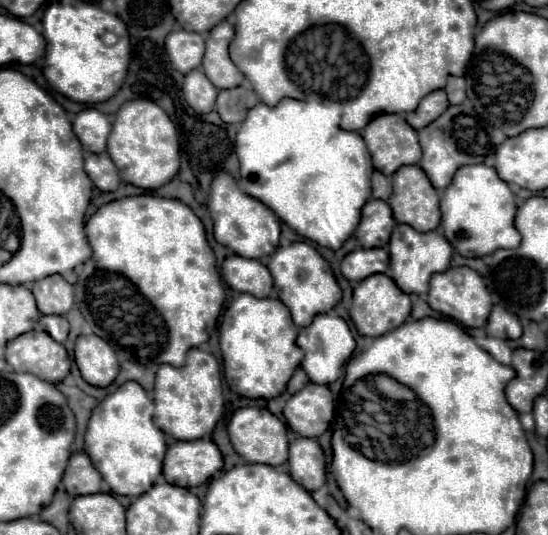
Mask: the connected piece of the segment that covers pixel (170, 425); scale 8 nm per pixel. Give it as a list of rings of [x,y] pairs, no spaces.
[[[191,348],[187,364],[181,368],[161,364],[155,378],[155,424],[175,440],[199,440],[213,432],[217,420],[224,412],[222,372],[213,354],[199,348]]]

